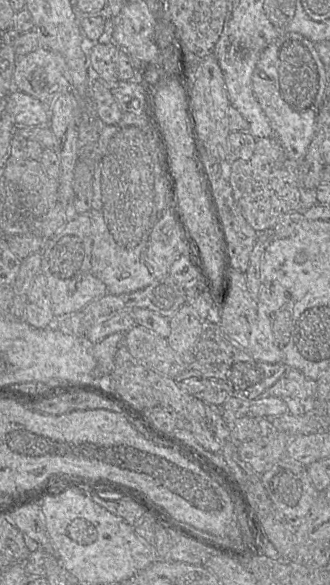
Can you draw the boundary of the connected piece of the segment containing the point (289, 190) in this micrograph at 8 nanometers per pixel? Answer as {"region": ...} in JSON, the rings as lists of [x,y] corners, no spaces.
{"region":[[[275,137],[257,139],[248,159],[231,162],[229,177],[231,192],[246,222],[257,232],[272,230],[284,214],[301,209],[300,161],[291,160]]]}

